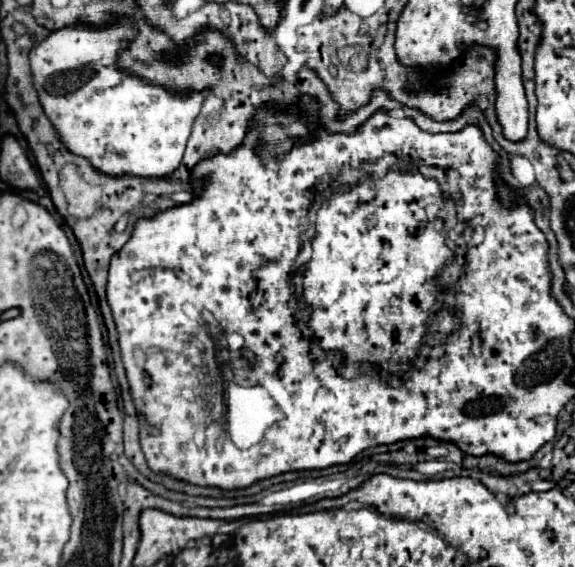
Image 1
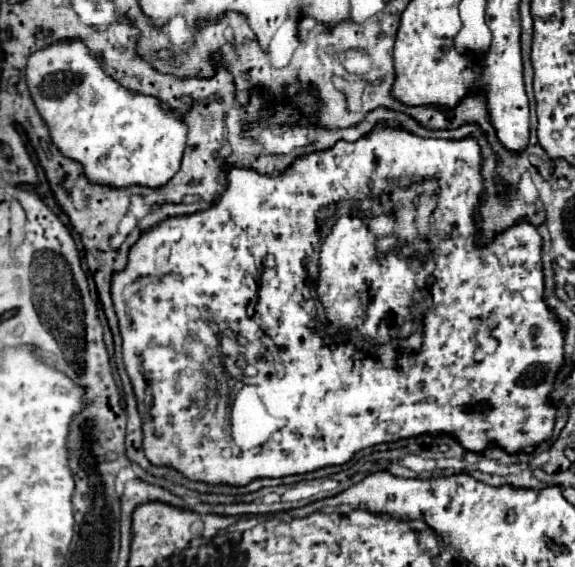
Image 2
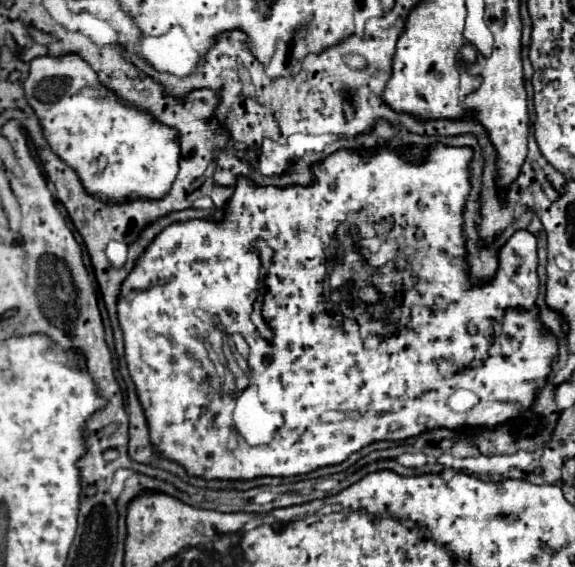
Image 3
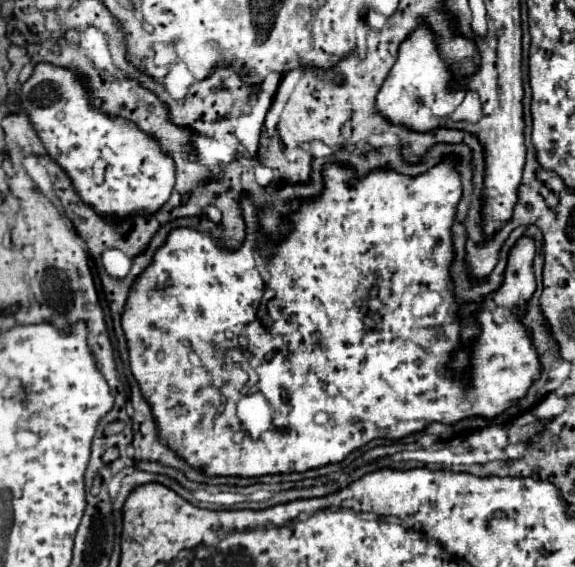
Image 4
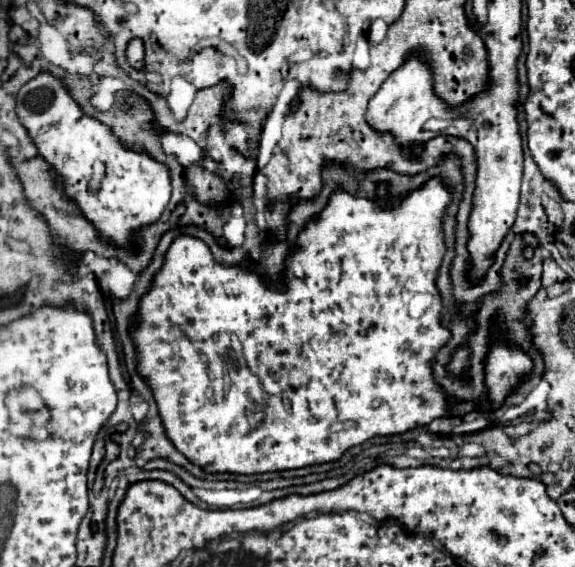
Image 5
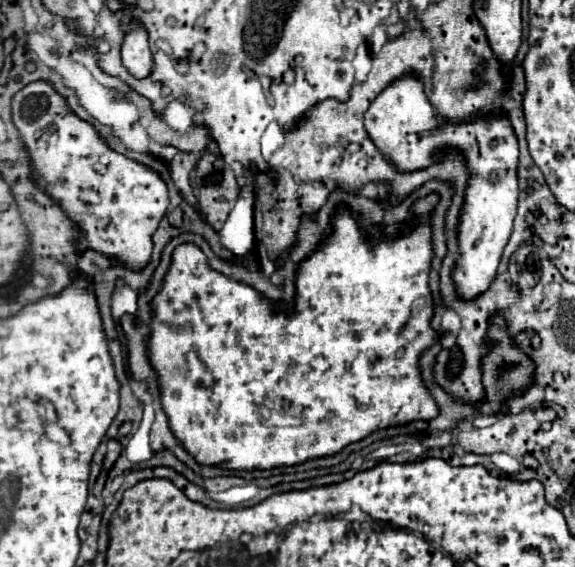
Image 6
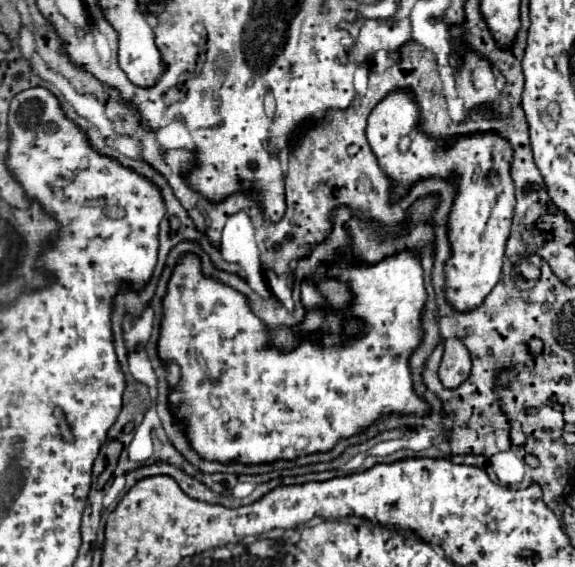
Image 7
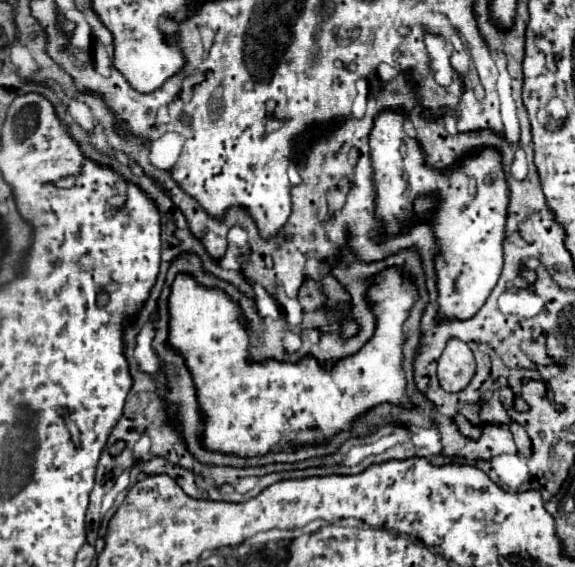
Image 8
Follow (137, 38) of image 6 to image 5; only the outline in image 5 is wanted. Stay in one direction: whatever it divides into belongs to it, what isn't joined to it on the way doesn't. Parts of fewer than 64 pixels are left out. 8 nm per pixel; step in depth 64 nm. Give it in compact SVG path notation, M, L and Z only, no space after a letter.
M132 40L128 44L128 62L134 66L134 68L144 68L144 46L142 46L142 40Z

